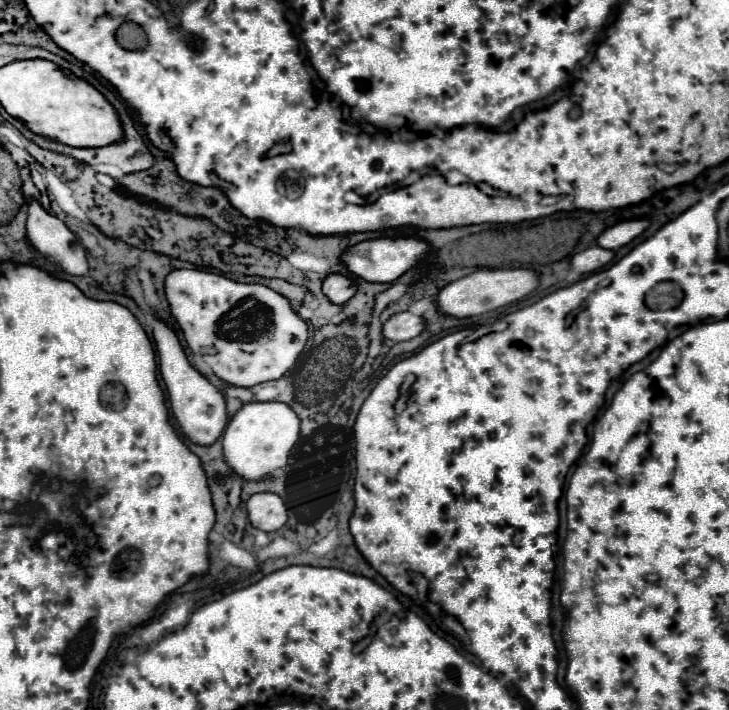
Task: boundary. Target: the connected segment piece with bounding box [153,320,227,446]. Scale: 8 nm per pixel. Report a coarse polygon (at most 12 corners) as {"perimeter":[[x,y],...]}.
{"perimeter":[[153,324],[171,412],[191,442],[227,426],[221,392],[187,362],[175,332]]}

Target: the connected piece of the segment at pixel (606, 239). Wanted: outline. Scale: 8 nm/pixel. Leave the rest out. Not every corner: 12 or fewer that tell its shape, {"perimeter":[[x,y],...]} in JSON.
{"perimeter":[[627,220],[607,228],[597,238],[605,250],[629,244],[647,220]]}

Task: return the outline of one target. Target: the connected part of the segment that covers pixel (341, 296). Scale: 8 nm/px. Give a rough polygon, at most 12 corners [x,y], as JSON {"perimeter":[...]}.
{"perimeter":[[343,274],[323,282],[323,294],[331,304],[345,304],[357,290]]}

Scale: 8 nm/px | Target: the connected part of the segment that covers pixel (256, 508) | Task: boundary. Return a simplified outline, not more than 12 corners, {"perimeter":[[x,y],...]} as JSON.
{"perimeter":[[259,492],[247,500],[253,528],[275,532],[287,522],[277,494]]}

